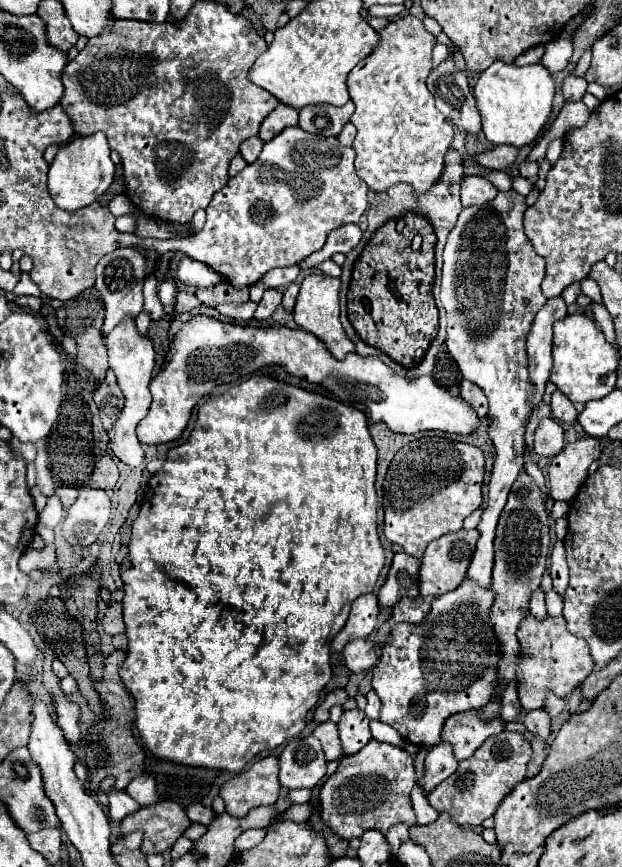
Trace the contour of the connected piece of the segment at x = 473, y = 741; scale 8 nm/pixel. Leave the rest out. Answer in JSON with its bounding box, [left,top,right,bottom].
[441,709,505,761]

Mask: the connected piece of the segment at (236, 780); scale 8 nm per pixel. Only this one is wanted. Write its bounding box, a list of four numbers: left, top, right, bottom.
[221,755,279,817]

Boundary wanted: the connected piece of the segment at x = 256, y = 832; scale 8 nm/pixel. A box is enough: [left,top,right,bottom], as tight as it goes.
[234,827,267,851]

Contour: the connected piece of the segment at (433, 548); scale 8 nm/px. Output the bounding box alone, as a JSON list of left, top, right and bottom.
[419,529,477,597]

